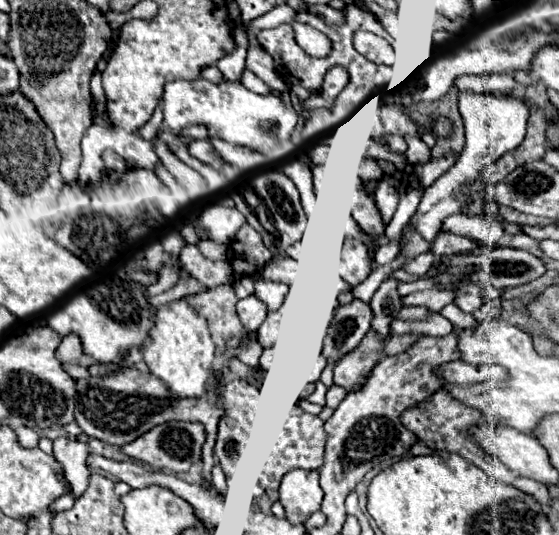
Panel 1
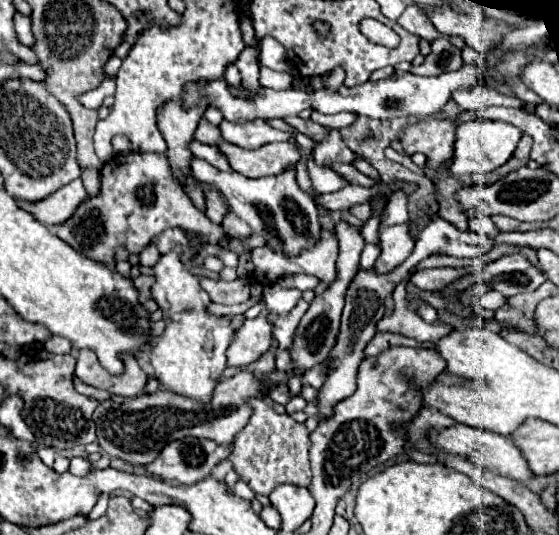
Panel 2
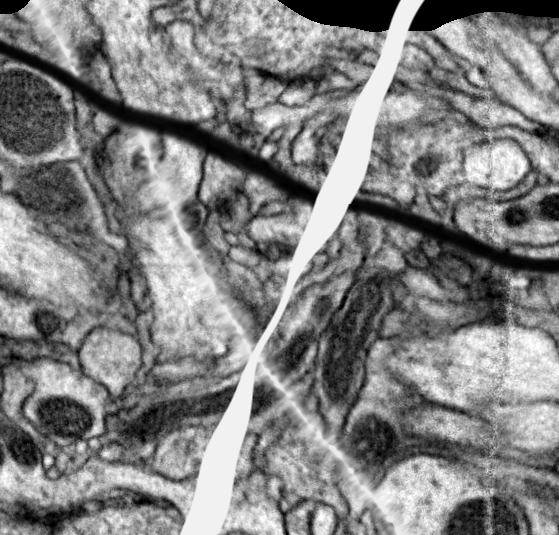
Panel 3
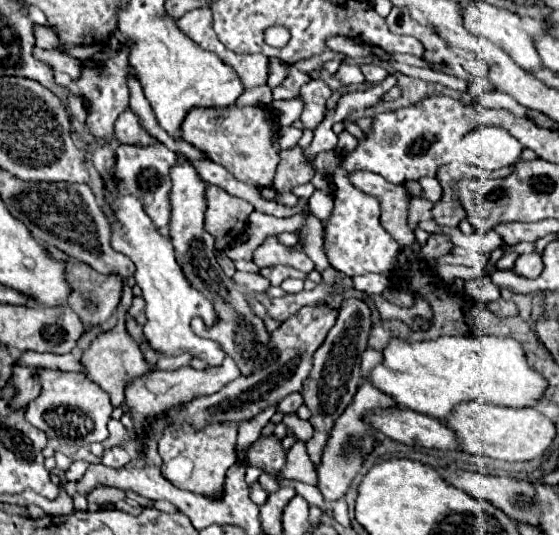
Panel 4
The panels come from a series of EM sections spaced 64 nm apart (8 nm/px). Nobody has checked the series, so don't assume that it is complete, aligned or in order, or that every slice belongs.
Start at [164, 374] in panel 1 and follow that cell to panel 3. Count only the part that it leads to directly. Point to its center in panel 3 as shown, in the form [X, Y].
[192, 317]

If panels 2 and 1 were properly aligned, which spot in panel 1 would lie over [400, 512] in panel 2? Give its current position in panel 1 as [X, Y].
[412, 506]

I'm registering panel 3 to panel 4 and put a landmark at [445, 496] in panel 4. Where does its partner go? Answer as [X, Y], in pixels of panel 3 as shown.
[456, 488]

